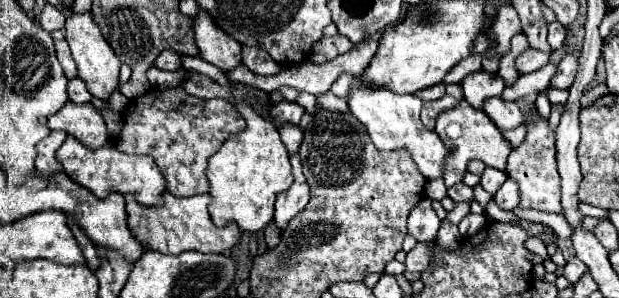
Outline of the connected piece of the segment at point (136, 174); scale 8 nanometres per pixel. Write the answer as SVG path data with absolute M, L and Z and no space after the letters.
M67 137L67 141L59 147L55 157L63 165L65 175L69 175L77 185L95 193L95 197L99 197L99 199L105 199L109 193L121 193L121 195L131 193L137 199L137 203L141 203L145 207L163 205L163 193L167 191L165 177L161 175L159 167L155 165L155 161L151 157L125 155L125 153L113 149L113 145L105 145L97 151L91 151L87 147L83 149L83 145L79 145L75 141L75 137Z

